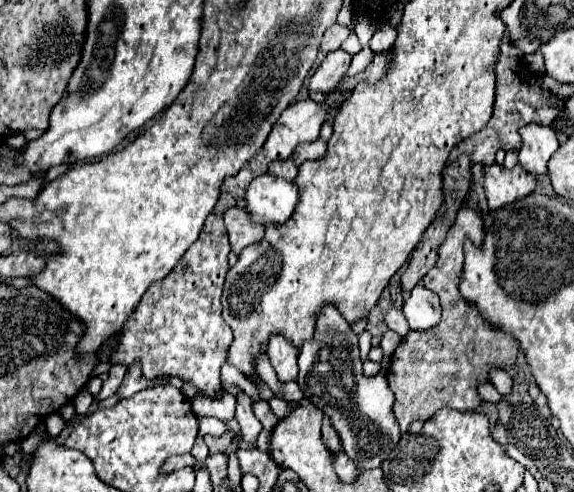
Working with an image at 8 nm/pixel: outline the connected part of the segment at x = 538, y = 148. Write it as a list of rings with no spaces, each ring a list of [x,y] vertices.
[[[529,124],[521,128],[521,148],[519,164],[533,176],[547,174],[547,162],[557,150],[557,134],[551,126]]]

